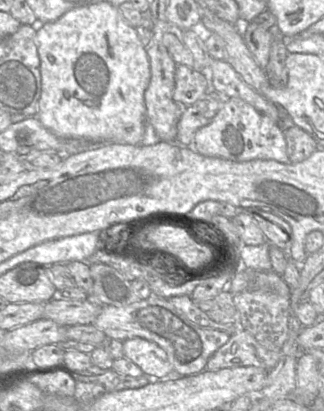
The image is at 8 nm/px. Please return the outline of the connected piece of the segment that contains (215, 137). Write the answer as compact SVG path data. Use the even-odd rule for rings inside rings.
M238 97L225 98L213 120L194 135L193 148L201 155L220 157L236 162L254 159L290 163L284 127Z

